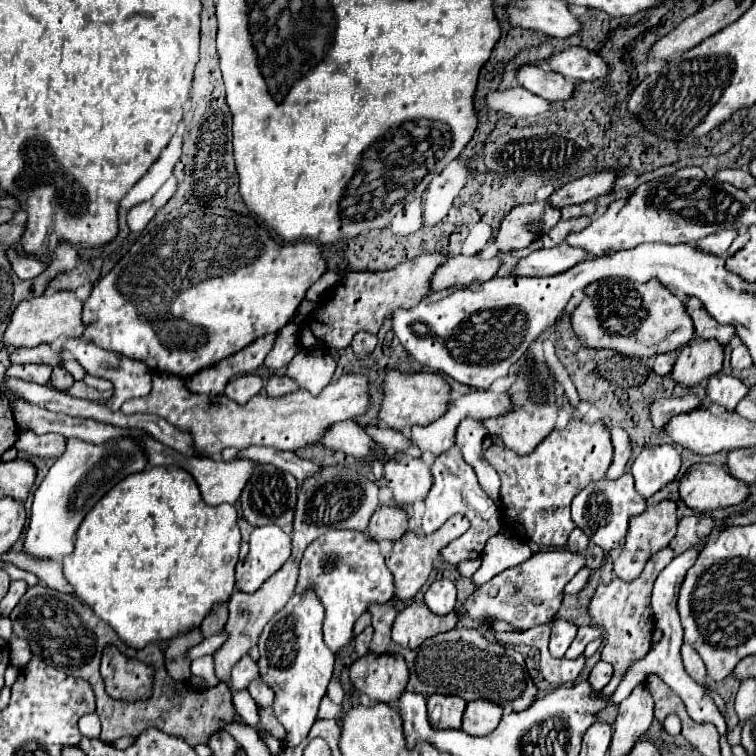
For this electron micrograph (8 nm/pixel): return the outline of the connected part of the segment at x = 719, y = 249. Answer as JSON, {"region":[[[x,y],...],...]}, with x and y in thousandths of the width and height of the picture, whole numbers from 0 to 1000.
{"region":[[[950,304],[950,307],[939,310],[937,315],[921,320],[921,325],[926,325],[926,331],[937,331],[939,336],[958,339],[974,312],[976,312],[976,304]]]}

